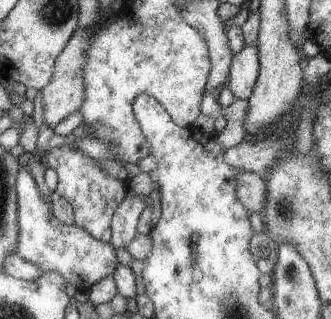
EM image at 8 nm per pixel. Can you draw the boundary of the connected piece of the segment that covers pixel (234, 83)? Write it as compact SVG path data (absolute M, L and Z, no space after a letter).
M246 45L234 54L230 65L229 79L226 84L236 100L248 100L253 93L256 79L259 75L259 58L257 47Z

